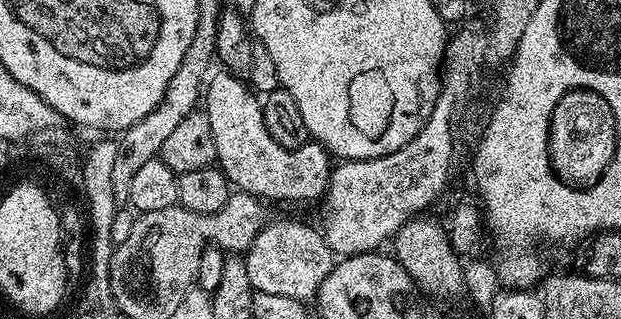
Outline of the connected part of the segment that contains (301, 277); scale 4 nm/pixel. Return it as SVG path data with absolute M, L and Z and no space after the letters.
M294 219L267 222L247 251L250 252L245 252L244 258L248 281L252 281L255 291L277 293L279 297L296 297L303 301L317 296L336 264L336 256L326 243L323 232Z

